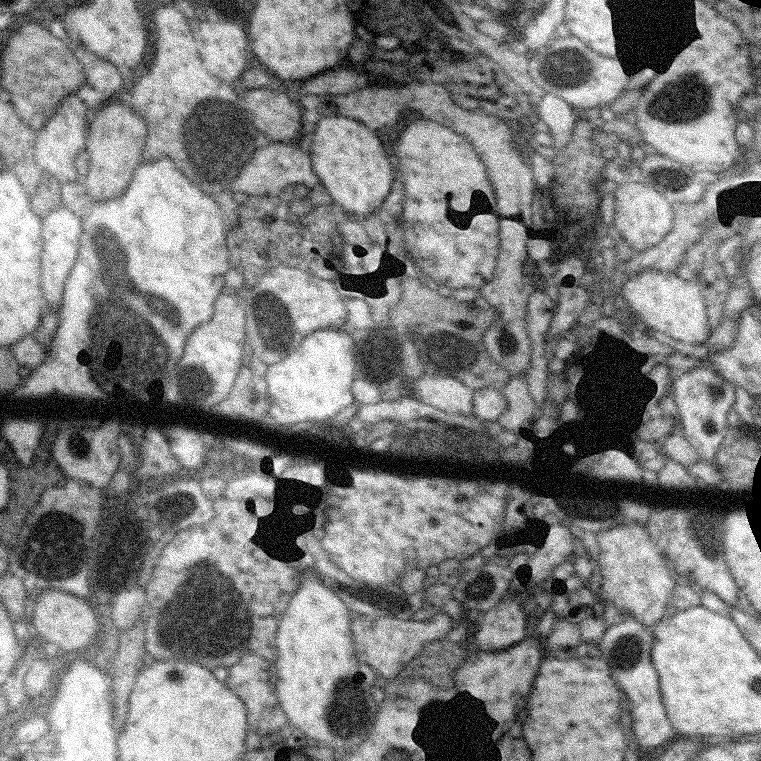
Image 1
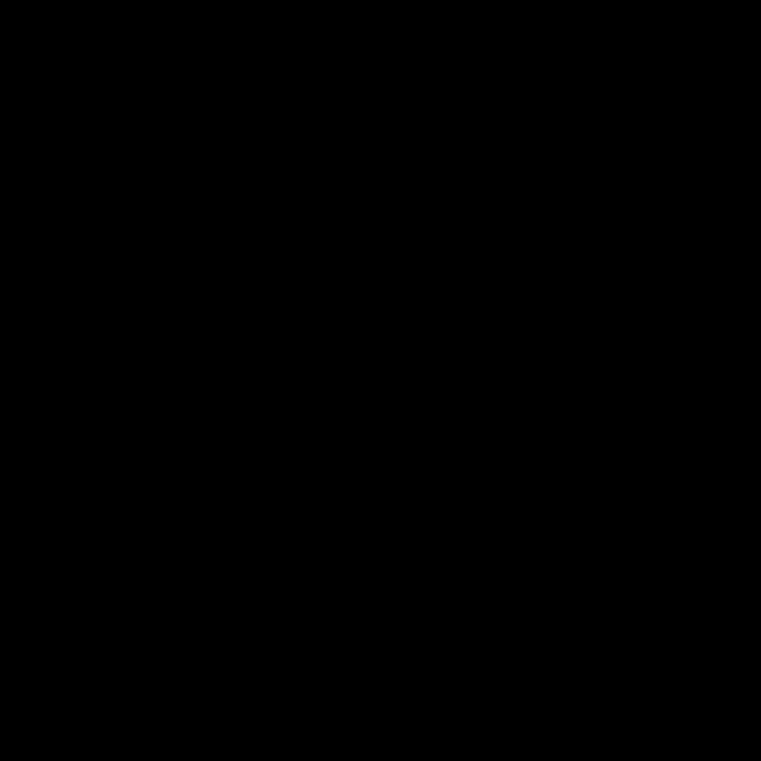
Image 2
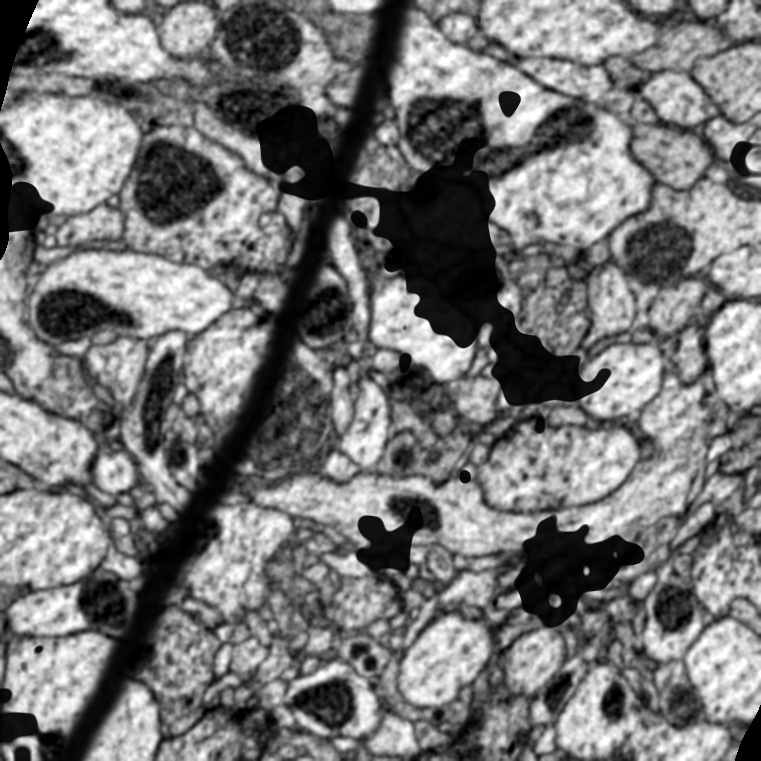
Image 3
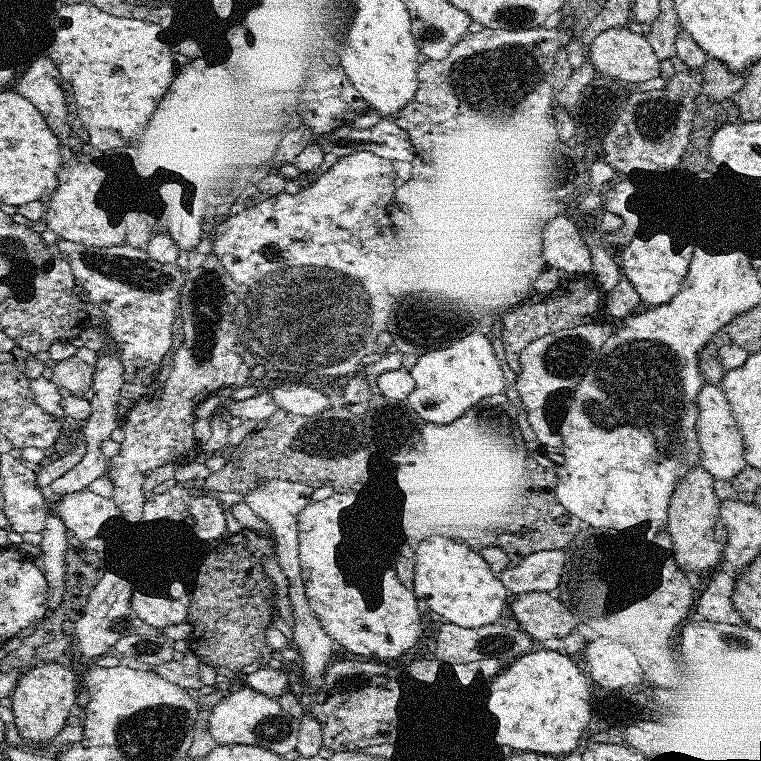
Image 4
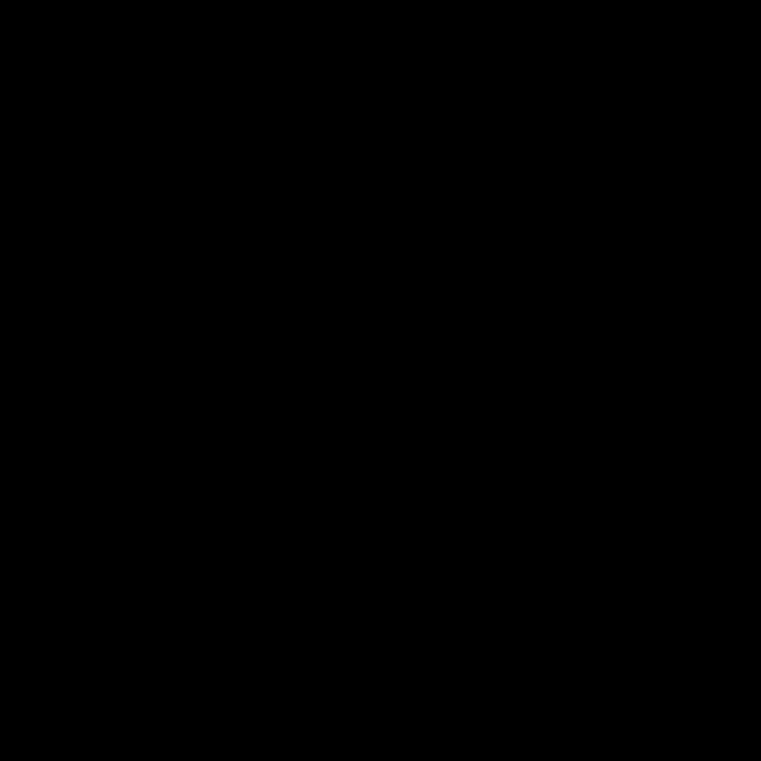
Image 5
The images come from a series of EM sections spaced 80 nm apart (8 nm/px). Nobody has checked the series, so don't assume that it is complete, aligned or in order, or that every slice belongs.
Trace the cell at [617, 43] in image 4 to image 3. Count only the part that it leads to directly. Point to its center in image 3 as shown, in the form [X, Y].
[190, 26]

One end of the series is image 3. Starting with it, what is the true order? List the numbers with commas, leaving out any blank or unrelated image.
3, 1, 4

